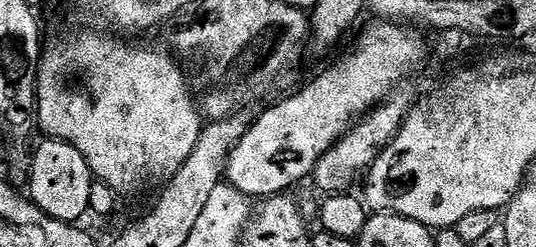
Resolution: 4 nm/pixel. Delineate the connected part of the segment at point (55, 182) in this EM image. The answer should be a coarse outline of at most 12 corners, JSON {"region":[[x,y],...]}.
{"region":[[45,138],[30,159],[30,198],[73,225],[94,176],[82,153]]}

